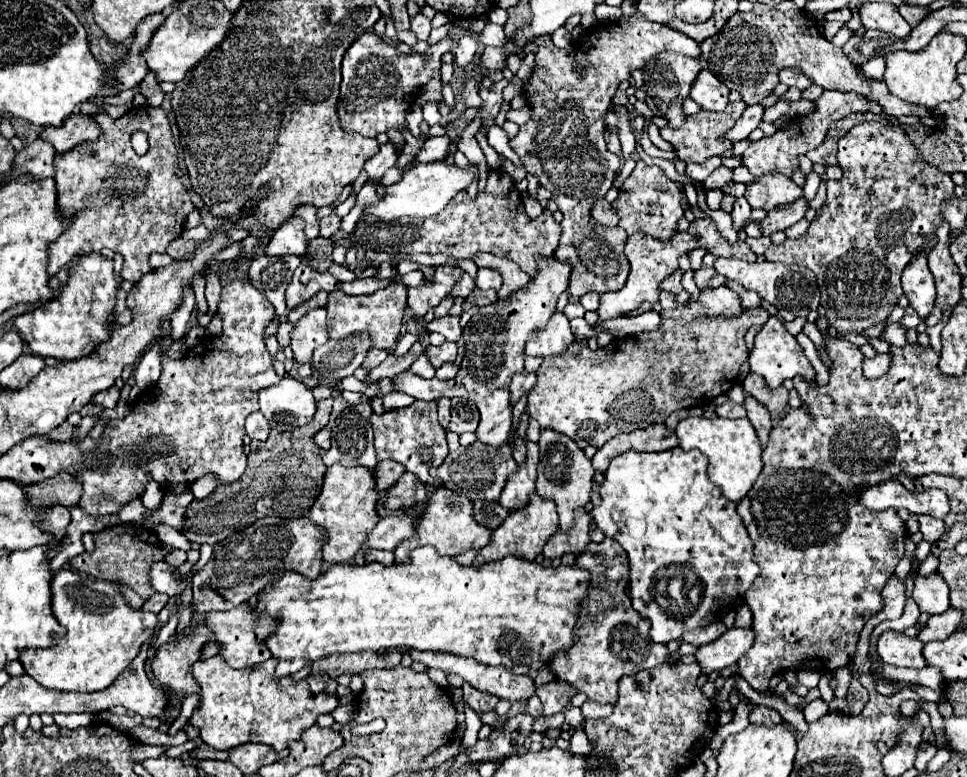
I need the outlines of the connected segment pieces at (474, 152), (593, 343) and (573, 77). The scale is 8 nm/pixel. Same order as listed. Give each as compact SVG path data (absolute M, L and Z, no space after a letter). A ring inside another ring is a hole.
M476 113L474 121L466 127L457 145L458 150L464 153L468 160L478 167L478 193L484 191L488 178L487 172L489 172L489 167L484 154L482 153L482 150L475 138L475 135L480 127L482 127L482 115L480 115L480 113Z
M646 311L634 317L616 317L614 321L604 321L604 325L594 325L594 335L586 337L586 343L590 349L598 347L598 335L600 333L624 333L624 335L638 335L642 331L652 331L656 325L660 325L662 317L658 311Z
M638 11L630 17L622 17L620 21L596 23L594 27L586 29L584 39L572 43L572 49L556 47L552 43L550 35L548 37L534 37L528 43L536 45L536 51L534 51L536 65L530 75L530 85L522 91L522 95L532 109L532 117L528 119L528 123L524 123L520 127L520 133L510 141L510 147L520 157L526 171L532 173L534 177L538 177L540 185L552 193L552 199L558 203L558 209L564 213L562 237L560 237L560 245L554 255L556 255L556 259L568 261L572 265L568 293L582 297L590 291L600 293L600 295L608 293L608 291L618 291L626 285L628 269L630 269L628 259L624 255L624 245L628 241L628 235L618 227L592 225L592 215L590 215L590 207L596 203L596 199L606 195L606 191L612 187L614 177L620 171L620 159L616 155L612 155L604 143L604 131L606 131L604 117L610 109L612 97L614 97L620 81L628 79L632 69L642 69L650 57L654 57L662 51L674 51L674 53L682 53L682 55L690 55L690 57L700 57L700 45L694 39L690 39L688 35L684 35L676 29L670 29L668 25L648 21ZM588 45L592 45L592 51L596 51L596 61L590 65L582 61L582 53L584 53L584 49L588 49Z

